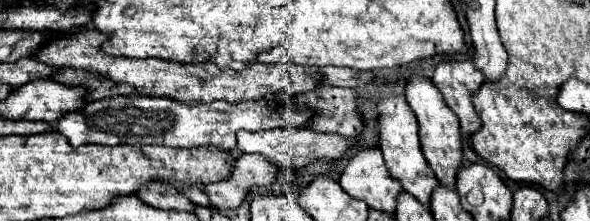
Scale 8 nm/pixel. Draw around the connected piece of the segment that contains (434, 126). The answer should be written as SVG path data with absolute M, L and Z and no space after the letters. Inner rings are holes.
M412 76L406 82L406 100L418 118L420 144L430 168L434 170L440 184L454 188L456 172L462 166L462 140L460 140L460 126L456 114L446 106L442 92L434 86L434 82L424 76Z

